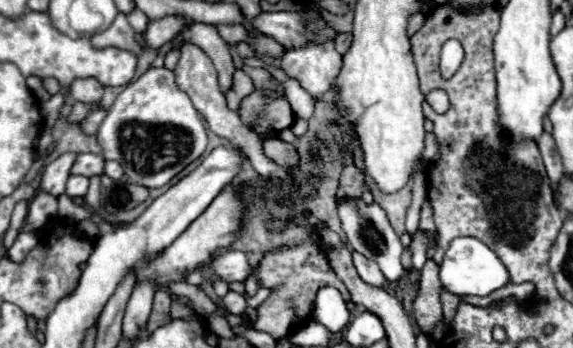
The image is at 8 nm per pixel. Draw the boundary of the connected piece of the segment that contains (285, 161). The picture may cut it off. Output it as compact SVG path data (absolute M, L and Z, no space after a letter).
M272 137L272 139L266 139L264 141L264 153L272 161L276 161L278 165L282 165L286 169L294 169L296 171L298 165L300 165L300 157L298 157L296 147L290 145L290 143L284 143L278 137Z

